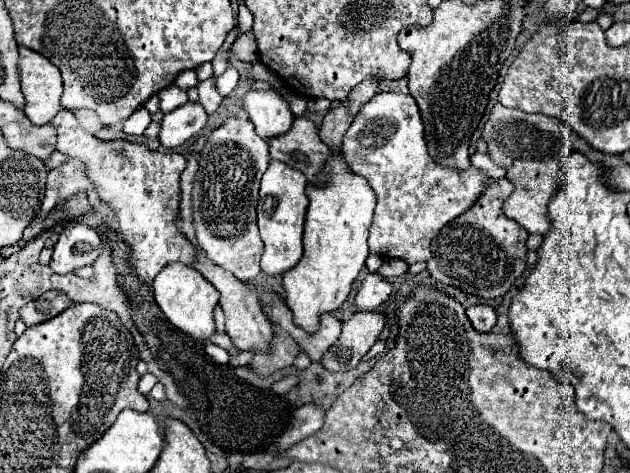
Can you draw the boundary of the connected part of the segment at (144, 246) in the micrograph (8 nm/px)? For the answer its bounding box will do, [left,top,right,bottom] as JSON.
[51,109,195,283]

